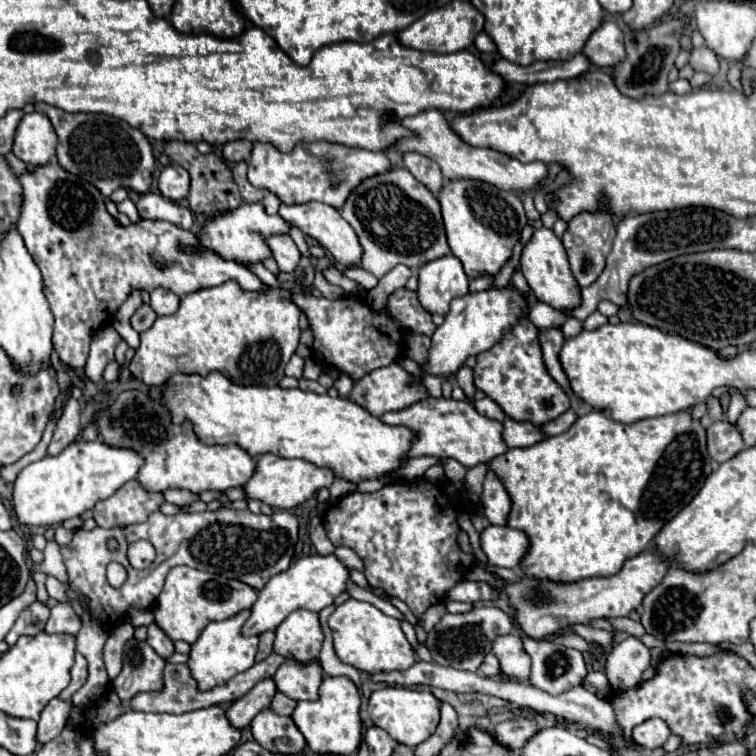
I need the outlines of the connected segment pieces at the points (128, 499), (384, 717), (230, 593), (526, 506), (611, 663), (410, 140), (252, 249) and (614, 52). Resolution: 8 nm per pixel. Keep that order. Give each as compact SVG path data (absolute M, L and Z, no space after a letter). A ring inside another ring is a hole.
M135 479L127 481L109 499L99 501L93 507L93 519L99 527L127 527L143 523L147 517L163 505L163 493L145 491Z
M383 687L373 691L368 700L368 711L371 721L385 729L397 743L415 747L423 743L427 737L435 733L439 723L439 701L433 697L431 691L417 691L405 687Z
M173 567L165 579L163 591L159 599L153 605L155 613L155 625L165 631L165 635L171 641L187 641L195 643L199 633L207 627L211 621L223 621L233 615L237 615L243 609L251 609L255 603L257 591L249 585L243 585L237 579L227 579L223 575L197 571L191 567Z
M591 411L591 413L587 413L587 415L583 415L583 417L579 417L577 421L575 421L575 425L571 425L571 429L567 429L567 433L561 433L561 435L557 435L557 437L549 437L549 439L545 439L545 441L541 441L541 443L537 443L537 445L533 445L533 447L525 447L525 449L509 449L505 455L499 455L499 457L495 457L495 459L491 459L489 461L489 469L501 479L501 483L505 485L505 489L507 489L507 493L509 493L509 497L511 497L511 513L509 513L509 519L507 519L507 525L509 527L513 527L513 529L521 529L527 537L529 537L529 549L527 549L527 553L525 553L525 557L521 559L521 569L525 569L525 575L527 577L539 577L539 579L549 579L549 581L559 581L559 583L571 583L571 581L581 581L581 579L587 579L587 577L609 577L609 575L615 575L621 567L623 567L623 563L627 561L627 559L631 559L631 557L635 557L635 555L639 555L639 553L643 553L651 543L653 543L653 537L659 533L659 529L667 523L667 521L671 521L683 507L687 507L689 503L691 503L691 499L697 495L697 491L701 489L701 485L705 483L705 479L707 479L707 475L711 473L711 461L709 461L709 455L707 455L707 445L705 445L705 427L699 423L699 421L695 421L691 415L689 415L689 411L681 411L681 413L673 413L673 415L665 415L665 417L653 417L653 419L641 419L641 421L635 421L635 423L631 423L631 425L625 425L625 423L619 423L619 421L615 421L615 419L611 419L611 417L607 417L605 413L601 413L601 411ZM621 509L627 509L631 515L627 515L627 517L635 517L635 525L637 525L637 531L639 531L639 537L621 537L621 533L627 533L627 531L621 531Z
M635 637L615 643L607 653L605 675L615 691L635 689L643 683L643 671L651 665L649 649Z
M427 109L415 117L405 117L405 119L397 119L393 111L385 111L383 117L387 121L399 121L405 129L413 131L413 137L401 137L389 149L395 149L399 153L415 151L415 153L421 153L421 155L433 159L441 167L445 179L455 179L455 177L457 179L479 179L479 181L487 181L503 191L529 191L529 189L535 189L539 185L539 181L547 175L547 167L541 161L525 165L517 159L511 159L511 157L491 151L491 149L469 147L451 131L443 113L437 109Z
M257 201L257 203L243 203L237 209L231 209L227 213L217 213L215 217L207 219L205 225L197 231L197 239L199 239L201 249L213 251L215 255L223 257L225 261L251 265L251 263L261 263L265 259L273 257L265 239L271 235L287 235L289 227L291 225L279 213L269 215L265 211L265 205L261 201Z
M611 21L601 23L585 43L583 53L599 67L615 67L625 57L621 29Z

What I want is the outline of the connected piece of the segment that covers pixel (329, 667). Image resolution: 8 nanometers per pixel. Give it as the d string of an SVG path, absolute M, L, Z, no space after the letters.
M330 605L319 613L319 622L324 633L324 641L318 659L326 675L346 676L360 688L360 671L351 665L345 665L334 651L331 629L327 625L328 617L334 610L335 605Z

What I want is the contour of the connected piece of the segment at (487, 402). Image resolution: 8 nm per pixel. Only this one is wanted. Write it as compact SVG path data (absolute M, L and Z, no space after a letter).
M483 397L479 401L475 401L475 409L485 415L485 417L491 417L491 419L497 419L497 421L503 421L505 419L505 413L499 409L499 405L495 401L491 401L489 397Z

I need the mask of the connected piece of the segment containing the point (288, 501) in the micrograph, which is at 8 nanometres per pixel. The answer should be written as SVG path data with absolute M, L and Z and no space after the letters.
M259 455L255 457L255 473L251 475L251 481L243 485L247 499L259 499L275 509L293 509L295 505L305 503L309 497L313 497L315 491L329 487L333 483L333 473L329 469L315 467L309 461L303 459L283 459L277 455Z

